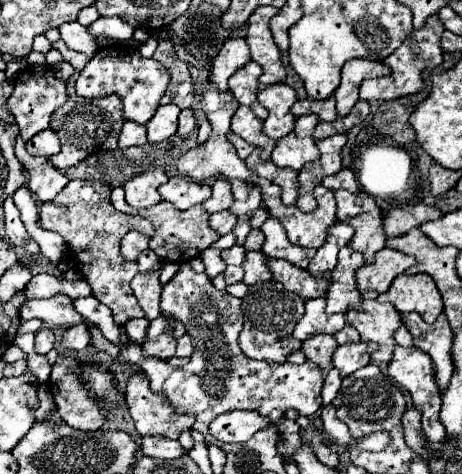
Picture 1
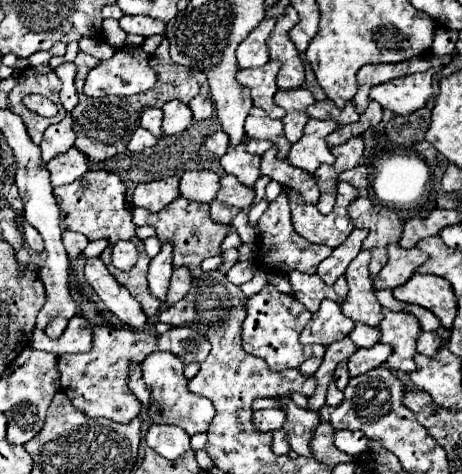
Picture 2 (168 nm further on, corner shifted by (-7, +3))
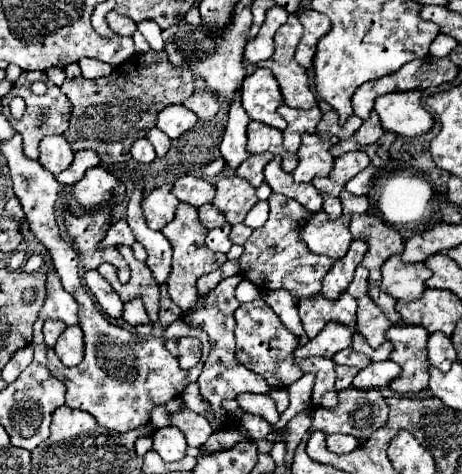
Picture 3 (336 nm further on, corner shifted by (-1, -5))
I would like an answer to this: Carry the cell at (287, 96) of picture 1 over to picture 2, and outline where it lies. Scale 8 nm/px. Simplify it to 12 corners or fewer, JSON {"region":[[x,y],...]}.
{"region":[[308,88],[278,90],[276,104],[286,110],[284,134],[294,144],[310,120],[314,104]]}

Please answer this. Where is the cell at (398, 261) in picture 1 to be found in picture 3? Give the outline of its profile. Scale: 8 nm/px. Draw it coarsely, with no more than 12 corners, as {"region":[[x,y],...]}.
{"region":[[390,256],[382,266],[382,292],[416,300],[432,276],[426,264]]}

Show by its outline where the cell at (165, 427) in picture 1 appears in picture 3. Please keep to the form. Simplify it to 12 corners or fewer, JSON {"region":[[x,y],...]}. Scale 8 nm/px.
{"region":[[186,404],[170,414],[188,446],[200,448],[212,434],[208,420]]}

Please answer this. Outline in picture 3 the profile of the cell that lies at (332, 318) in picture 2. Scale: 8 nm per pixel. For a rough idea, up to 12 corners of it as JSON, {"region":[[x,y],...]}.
{"region":[[326,324],[294,350],[296,358],[332,358],[350,346],[350,328]]}

